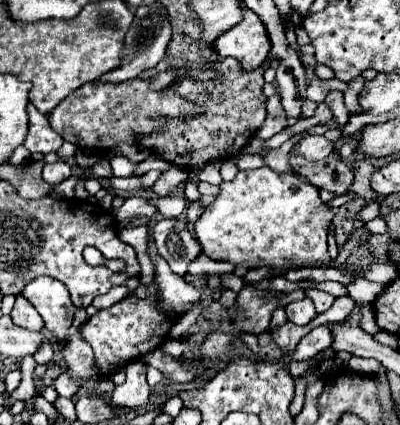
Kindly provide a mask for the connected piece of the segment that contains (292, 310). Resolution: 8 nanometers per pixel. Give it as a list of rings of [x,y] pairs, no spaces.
[[[304,297],[300,301],[292,301],[288,303],[286,307],[286,315],[288,315],[288,321],[296,323],[296,325],[308,325],[312,321],[312,317],[316,315],[316,309],[314,309],[314,303],[312,299]]]

